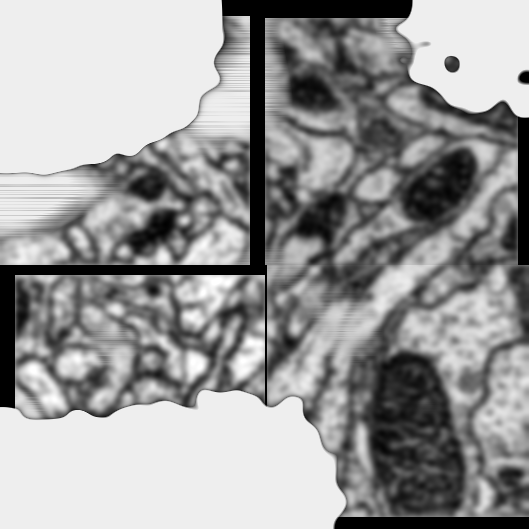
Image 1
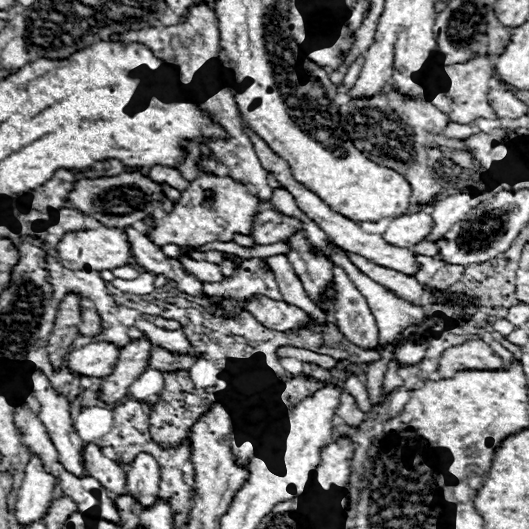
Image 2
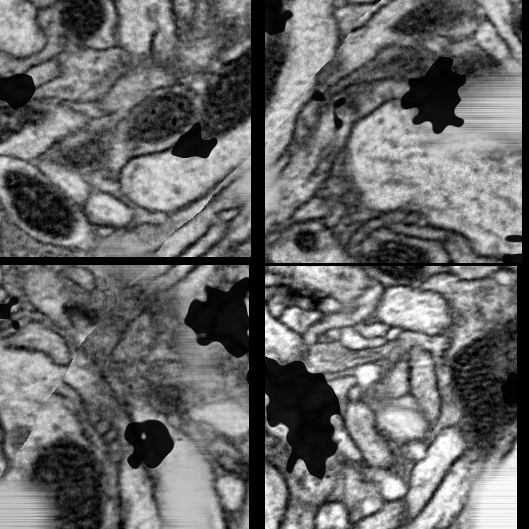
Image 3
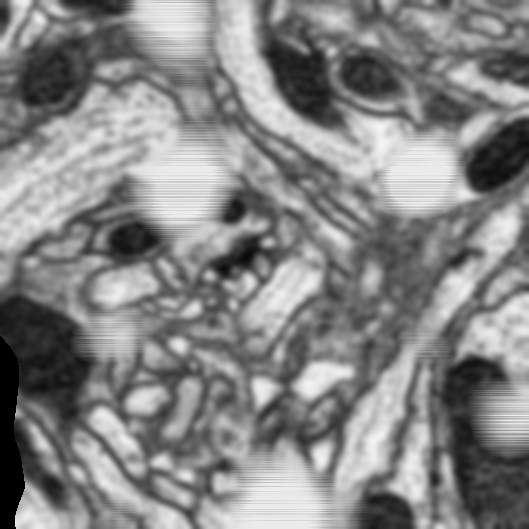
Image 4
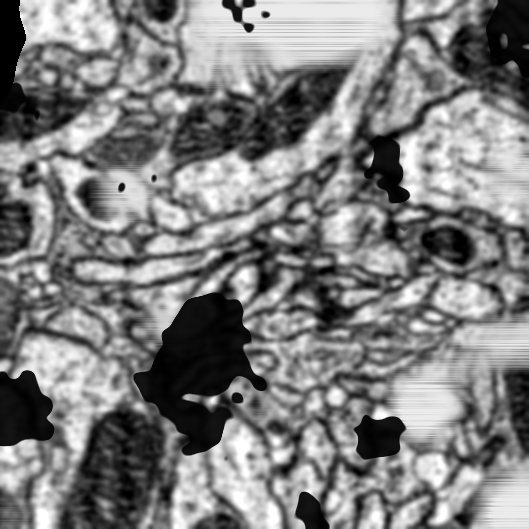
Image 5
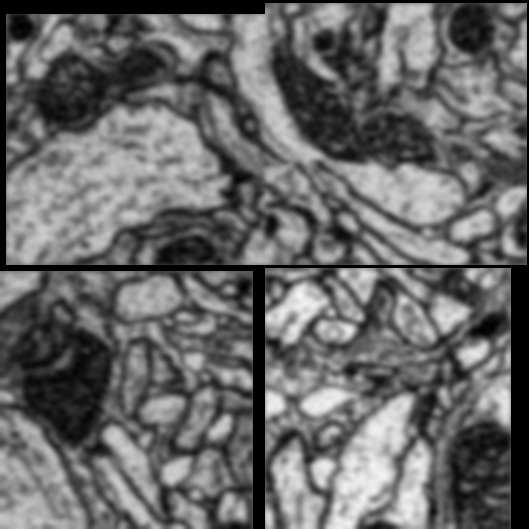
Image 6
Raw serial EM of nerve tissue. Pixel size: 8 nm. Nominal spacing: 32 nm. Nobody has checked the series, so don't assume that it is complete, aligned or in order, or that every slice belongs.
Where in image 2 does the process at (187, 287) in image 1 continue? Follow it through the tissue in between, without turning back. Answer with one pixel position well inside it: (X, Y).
(251, 279)

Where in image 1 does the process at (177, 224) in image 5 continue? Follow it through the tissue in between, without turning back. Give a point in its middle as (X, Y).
(377, 187)

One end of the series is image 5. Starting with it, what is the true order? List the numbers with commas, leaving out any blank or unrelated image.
5, 2, 6, 3, 4, 1

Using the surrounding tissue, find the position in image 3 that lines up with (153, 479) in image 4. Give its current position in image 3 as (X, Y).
(405, 505)

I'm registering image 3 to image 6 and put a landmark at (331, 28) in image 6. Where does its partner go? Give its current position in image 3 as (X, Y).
(223, 8)

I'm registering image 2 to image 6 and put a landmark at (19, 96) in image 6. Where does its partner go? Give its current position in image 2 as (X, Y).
(3, 20)

